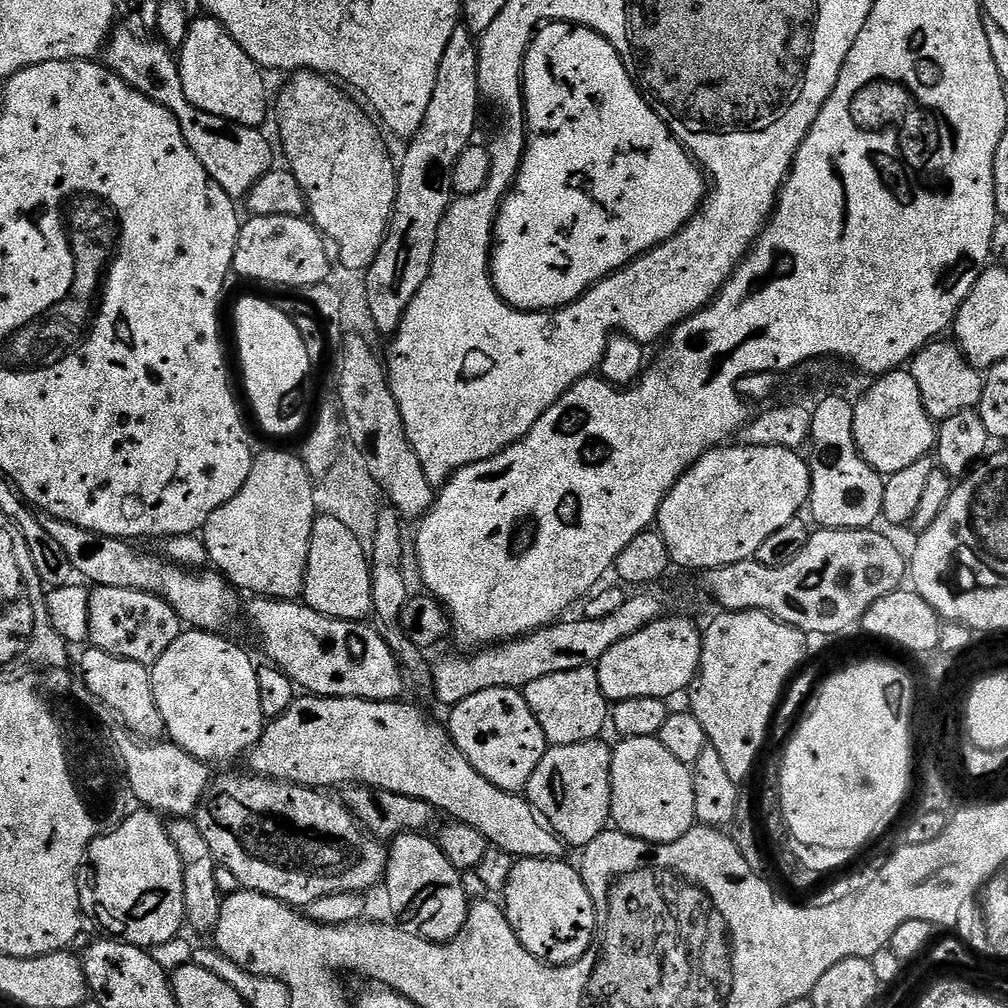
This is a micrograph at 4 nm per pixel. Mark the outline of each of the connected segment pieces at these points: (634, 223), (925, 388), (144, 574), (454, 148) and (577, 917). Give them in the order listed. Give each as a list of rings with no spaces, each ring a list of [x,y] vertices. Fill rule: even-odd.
[[[548,22],[537,31],[532,37],[532,44],[528,47],[528,53],[524,59],[524,122],[526,125],[526,143],[524,146],[524,157],[520,163],[520,169],[516,175],[516,182],[512,185],[511,192],[504,198],[504,203],[500,205],[500,213],[496,219],[496,230],[494,233],[494,243],[492,245],[492,263],[490,271],[492,274],[492,284],[505,302],[511,308],[517,308],[520,312],[550,312],[558,308],[564,308],[567,304],[573,304],[579,296],[584,295],[588,289],[595,286],[600,280],[605,280],[614,272],[619,272],[621,268],[638,259],[639,256],[645,256],[651,248],[658,247],[663,240],[668,240],[674,234],[678,234],[689,220],[695,216],[696,211],[700,209],[706,195],[706,176],[699,164],[692,159],[687,148],[672,135],[672,131],[662,122],[662,118],[658,118],[658,114],[654,114],[654,110],[646,102],[646,98],[636,89],[636,84],[632,80],[632,75],[626,70],[626,66],[622,62],[622,58],[618,54],[618,50],[614,50],[614,46],[610,46],[610,42],[604,36],[600,36],[593,28],[582,28],[578,24],[565,24],[563,22]]]
[[[937,338],[910,361],[910,371],[922,394],[922,406],[933,421],[939,422],[954,414],[970,412],[980,407],[984,376],[962,354],[959,344],[948,338]]]
[[[44,514],[40,516],[40,521],[42,527],[54,537],[54,542],[58,542],[58,546],[62,546],[63,552],[70,557],[70,566],[74,566],[76,576],[85,576],[89,585],[97,588],[137,588],[140,592],[153,592],[177,612],[185,625],[205,632],[223,633],[228,630],[224,628],[235,622],[239,612],[241,615],[241,597],[237,589],[215,570],[189,570],[164,558],[158,560],[154,556],[139,556],[129,541],[91,532],[82,526],[62,522],[62,518]]]
[[[457,26],[446,51],[442,53],[442,62],[438,66],[438,78],[434,86],[434,98],[430,100],[430,110],[416,135],[407,141],[408,149],[404,157],[399,157],[396,173],[396,201],[392,217],[388,223],[388,235],[385,236],[374,262],[365,271],[365,290],[371,320],[375,331],[391,337],[400,328],[405,310],[417,296],[418,290],[425,284],[426,278],[434,262],[434,250],[438,242],[438,226],[442,226],[442,218],[454,199],[452,175],[456,169],[458,158],[473,143],[476,123],[480,120],[480,104],[482,97],[478,86],[478,40],[469,28]]]
[[[517,859],[510,870],[510,878],[502,893],[504,916],[510,922],[518,942],[534,954],[544,964],[559,966],[573,964],[590,950],[596,932],[595,904],[587,892],[583,878],[575,867],[567,864],[567,859],[551,860]]]

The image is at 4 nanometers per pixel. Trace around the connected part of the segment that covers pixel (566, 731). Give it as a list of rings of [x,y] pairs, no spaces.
[[[595,667],[546,674],[546,678],[530,682],[530,686],[522,691],[534,718],[538,718],[538,726],[542,726],[542,734],[546,734],[549,745],[570,746],[595,740],[601,735],[604,724],[606,728],[609,723],[610,702],[602,694]]]

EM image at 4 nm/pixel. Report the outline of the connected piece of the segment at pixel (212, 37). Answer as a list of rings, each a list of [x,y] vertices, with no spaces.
[[[201,15],[201,20],[193,19],[188,25],[186,42],[178,50],[178,63],[180,66],[180,81],[182,90],[190,102],[198,110],[206,114],[214,114],[218,118],[226,118],[235,124],[260,128],[263,120],[270,116],[270,102],[266,98],[266,77],[260,65],[234,42],[234,38],[221,26],[219,20],[212,19],[211,16]]]

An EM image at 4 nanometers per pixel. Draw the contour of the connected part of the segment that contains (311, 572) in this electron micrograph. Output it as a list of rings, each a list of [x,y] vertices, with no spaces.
[[[331,526],[312,531],[302,600],[318,614],[335,620],[364,622],[373,615],[372,566],[368,564],[362,543],[354,538],[353,531]]]

